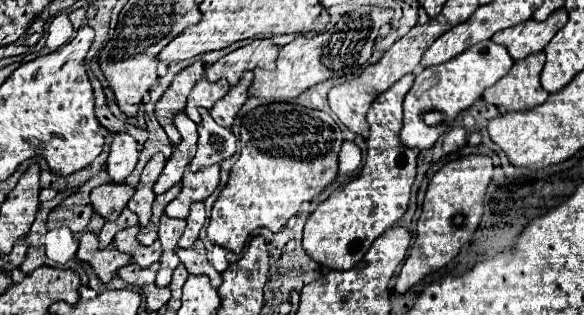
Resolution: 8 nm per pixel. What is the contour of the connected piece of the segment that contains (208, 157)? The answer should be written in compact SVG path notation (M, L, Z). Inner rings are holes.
M200 109L202 123L198 125L198 151L190 161L190 169L198 171L206 165L218 165L236 151L236 137L230 129L220 127L208 109Z

